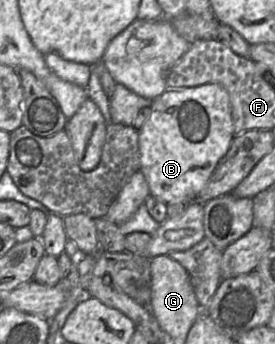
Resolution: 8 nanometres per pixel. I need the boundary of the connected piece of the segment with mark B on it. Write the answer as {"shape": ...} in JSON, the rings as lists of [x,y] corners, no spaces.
{"shape":[[[220,84],[168,88],[153,100],[150,115],[138,132],[140,171],[148,183],[150,194],[166,204],[195,201],[235,137],[229,94]]]}

